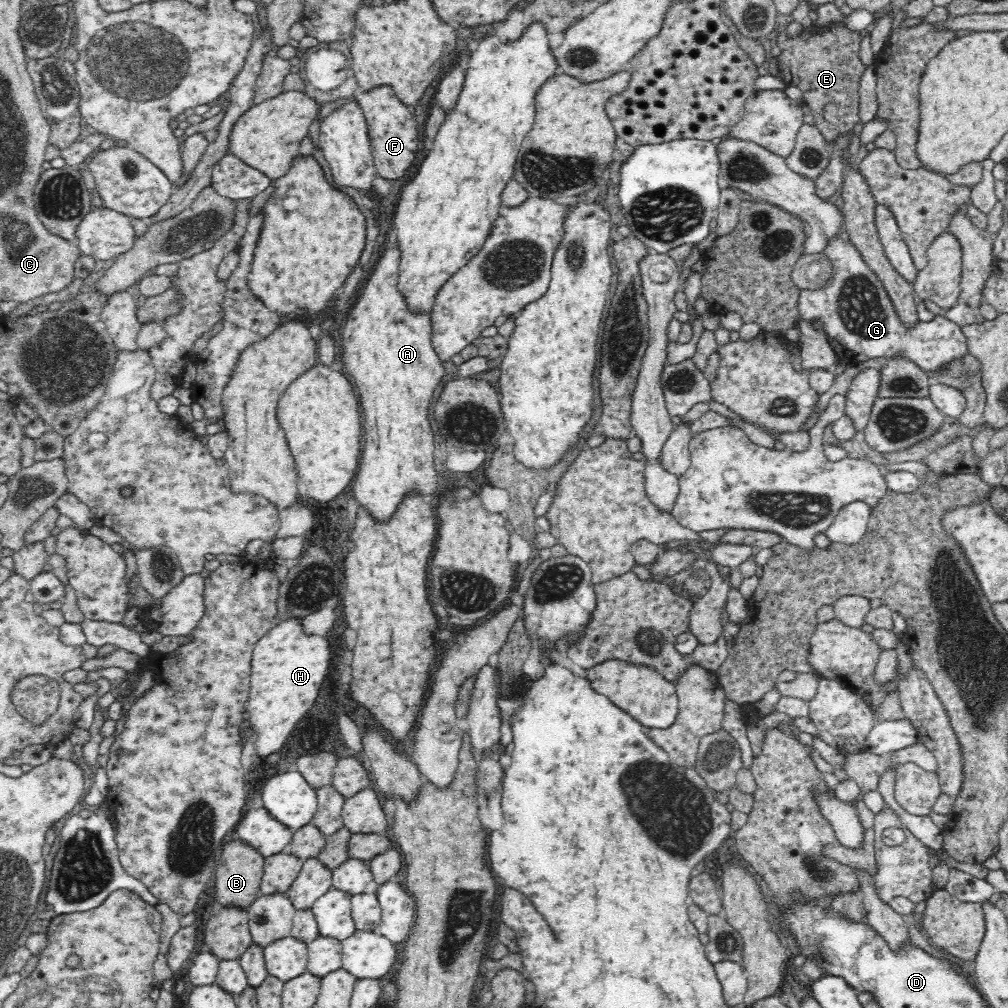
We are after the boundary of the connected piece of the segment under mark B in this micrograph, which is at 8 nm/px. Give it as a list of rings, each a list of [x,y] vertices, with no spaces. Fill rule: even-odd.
[[[234,838],[230,843],[226,843],[226,846],[222,846],[221,855],[222,858],[218,860],[218,866],[215,866],[214,869],[215,899],[223,908],[239,908],[247,911],[261,895],[260,884],[265,858],[259,856],[250,846],[240,843]]]

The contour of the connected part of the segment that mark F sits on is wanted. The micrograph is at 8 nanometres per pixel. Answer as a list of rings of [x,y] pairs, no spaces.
[[[379,87],[370,93],[356,90],[353,98],[367,122],[377,176],[384,180],[398,180],[406,176],[418,158],[418,146],[420,146],[418,124],[412,109],[400,102],[390,87]]]

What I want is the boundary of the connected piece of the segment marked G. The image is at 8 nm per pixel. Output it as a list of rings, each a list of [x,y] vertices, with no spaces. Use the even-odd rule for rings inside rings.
[[[846,235],[832,240],[824,253],[832,261],[832,280],[822,290],[801,289],[798,310],[801,319],[817,322],[833,344],[840,363],[857,365],[874,358],[892,358],[896,352],[907,352],[925,371],[938,374],[950,370],[950,364],[969,356],[969,346],[962,327],[942,314],[908,331],[895,313],[890,297],[878,277],[866,266],[858,249]]]

